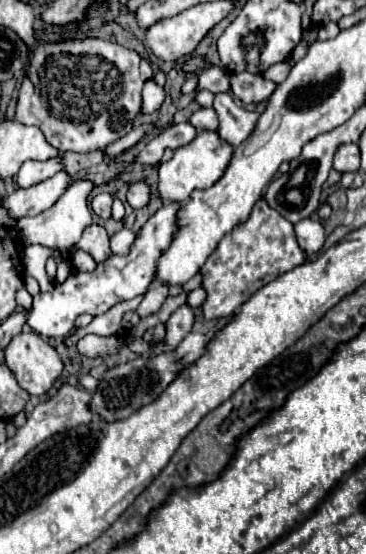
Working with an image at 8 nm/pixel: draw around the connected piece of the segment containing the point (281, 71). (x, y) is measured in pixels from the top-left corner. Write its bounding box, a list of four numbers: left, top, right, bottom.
[263,61,291,83]

